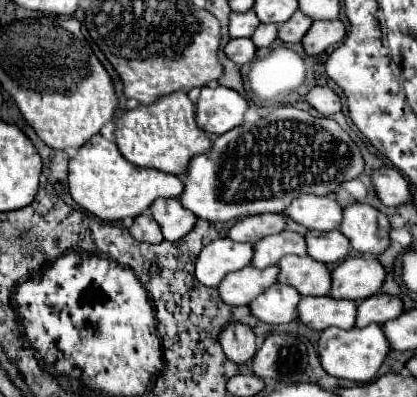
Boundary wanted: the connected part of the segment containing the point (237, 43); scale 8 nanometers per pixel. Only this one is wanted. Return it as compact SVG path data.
M248 37L230 39L230 43L226 45L224 51L234 63L244 65L244 63L252 63L252 59L256 55L256 45L252 45L252 39L248 39Z

